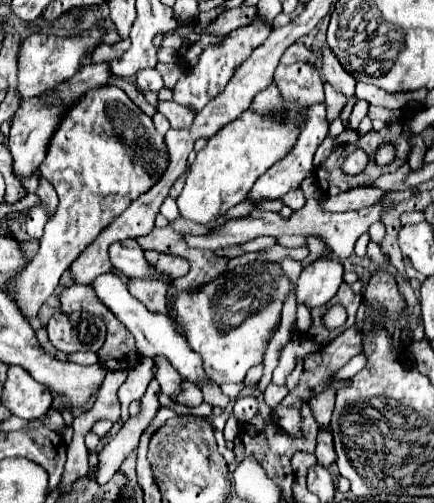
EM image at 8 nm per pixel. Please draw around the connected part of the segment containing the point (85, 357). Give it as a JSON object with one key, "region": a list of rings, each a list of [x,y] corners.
{"region":[[[75,352],[68,355],[68,359],[71,362],[75,362],[81,365],[93,365],[98,362],[98,356],[94,352]]]}

